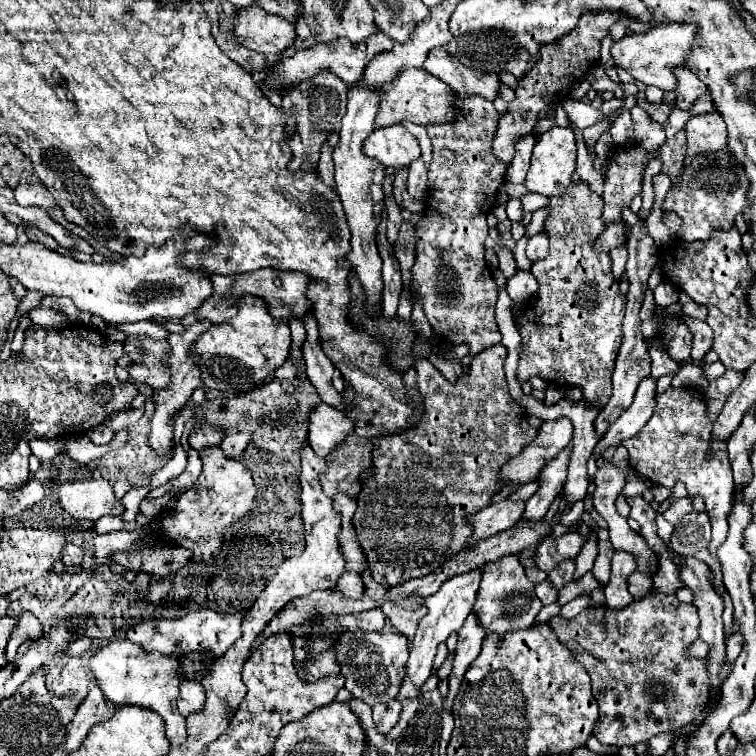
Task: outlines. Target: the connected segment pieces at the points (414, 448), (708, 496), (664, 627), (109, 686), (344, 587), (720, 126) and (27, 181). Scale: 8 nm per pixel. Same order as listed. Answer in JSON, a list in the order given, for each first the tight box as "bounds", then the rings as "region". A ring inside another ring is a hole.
[{"bounds":[352,344,538,586],"region":[[[502,344],[480,352],[472,360],[470,370],[464,372],[456,384],[446,382],[430,360],[416,360],[414,368],[418,372],[418,388],[424,396],[426,414],[418,428],[374,440],[374,472],[364,476],[358,510],[352,518],[358,542],[376,582],[388,586],[404,584],[412,578],[434,572],[444,560],[448,560],[448,556],[456,556],[456,552],[472,540],[472,524],[468,524],[468,516],[486,508],[492,502],[492,496],[504,488],[504,482],[500,482],[500,468],[504,462],[522,452],[536,438],[538,430],[528,424],[528,416],[508,394],[504,378],[506,356],[508,350]]]},{"bounds":[624,388,736,556],"region":[[[668,388],[664,394],[656,398],[656,408],[652,418],[646,422],[646,426],[636,434],[634,438],[626,440],[624,446],[630,452],[630,466],[646,476],[654,484],[662,484],[666,488],[672,488],[674,482],[684,482],[688,488],[688,496],[696,498],[702,496],[706,502],[708,518],[712,522],[712,540],[708,544],[710,554],[716,556],[716,548],[724,544],[724,536],[728,536],[728,516],[732,512],[732,500],[736,496],[736,484],[732,480],[732,468],[728,462],[728,452],[724,442],[710,444],[712,438],[712,422],[706,418],[706,400],[696,388]]]},{"bounds":[550,594,710,746],"region":[[[654,594],[642,600],[634,600],[624,608],[598,606],[592,608],[592,612],[596,614],[594,618],[578,614],[570,620],[560,616],[554,616],[550,620],[550,626],[556,632],[558,640],[572,652],[572,656],[586,668],[592,678],[592,692],[600,708],[600,720],[592,734],[602,744],[636,746],[638,742],[648,742],[660,732],[688,726],[704,710],[710,682],[704,660],[688,658],[684,654],[684,648],[698,638],[700,620],[696,616],[696,606],[680,602],[674,594]],[[654,682],[660,682],[664,686],[664,694],[654,696],[650,692],[650,686]]]},{"bounds":[90,640,188,744],"region":[[[114,640],[90,656],[90,670],[98,682],[98,688],[104,692],[108,700],[112,700],[116,706],[138,704],[158,712],[166,722],[170,742],[184,744],[184,736],[188,736],[188,732],[186,732],[186,720],[176,708],[178,684],[180,684],[174,666],[176,658],[178,654],[164,656],[160,652],[144,652],[140,646],[128,640]]]},{"bounds":[328,570,366,598],"region":[[[346,570],[340,576],[340,580],[332,588],[328,588],[328,592],[342,594],[344,598],[362,598],[366,594],[364,584],[362,584],[362,576],[358,572],[350,572],[350,570]]]},{"bounds":[684,112,728,168],"region":[[[706,112],[706,114],[692,116],[686,122],[684,132],[686,132],[686,140],[688,140],[688,152],[686,152],[686,158],[684,158],[684,168],[686,168],[686,164],[692,162],[692,158],[696,158],[700,154],[716,154],[716,152],[724,150],[726,144],[728,144],[726,124],[724,124],[724,120],[722,120],[722,116],[718,112]]]},{"bounds":[14,172,60,212],"region":[[[24,172],[24,176],[20,178],[18,188],[14,190],[16,200],[20,206],[40,206],[46,212],[52,212],[60,206],[56,206],[56,202],[52,200],[52,194],[40,184],[36,174],[28,174]]]}]

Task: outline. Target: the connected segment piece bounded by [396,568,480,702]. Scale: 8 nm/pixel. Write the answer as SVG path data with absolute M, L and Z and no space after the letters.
M474 568L474 570L460 574L460 576L452 576L452 580L446 580L436 594L426 598L428 614L420 620L418 630L412 638L410 660L406 664L406 676L404 676L404 682L402 682L402 690L396 696L398 702L416 700L422 694L422 686L432 674L432 662L436 658L438 644L446 642L446 638L452 632L462 628L466 616L472 612L472 600L476 600L476 588L480 588L480 568Z

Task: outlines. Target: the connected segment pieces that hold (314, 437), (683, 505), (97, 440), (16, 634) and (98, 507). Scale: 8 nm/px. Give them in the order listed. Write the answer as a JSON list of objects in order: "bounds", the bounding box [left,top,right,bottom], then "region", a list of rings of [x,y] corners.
[{"bounds":[308,404,354,458],"region":[[[320,404],[312,410],[308,442],[316,456],[326,458],[332,452],[332,448],[340,446],[348,438],[348,434],[354,434],[354,424],[352,418],[344,412],[328,404]]]},{"bounds":[664,498,692,524],"region":[[[680,498],[680,500],[674,500],[672,504],[670,504],[670,508],[664,512],[664,518],[668,520],[668,522],[672,522],[672,524],[676,524],[676,522],[680,522],[686,514],[690,514],[692,512],[692,500],[690,498]]]},{"bounds":[88,424,114,444],"region":[[[100,424],[100,426],[96,426],[96,428],[92,428],[90,432],[88,432],[88,436],[90,436],[90,440],[94,442],[94,444],[108,444],[112,438],[114,438],[114,430],[112,428],[108,428],[106,424]]]},{"bounds":[6,610,42,660],"region":[[[8,610],[6,612],[10,618],[16,618],[18,624],[14,626],[12,630],[12,636],[10,636],[10,642],[6,646],[6,658],[8,660],[14,660],[16,658],[16,650],[22,642],[30,640],[30,638],[38,638],[42,636],[42,624],[38,622],[38,618],[28,612],[28,610]]]},{"bounds":[58,478,124,520],"region":[[[104,478],[66,482],[58,488],[58,496],[62,508],[76,520],[98,520],[106,514],[124,512],[124,506],[112,492],[112,484]]]}]

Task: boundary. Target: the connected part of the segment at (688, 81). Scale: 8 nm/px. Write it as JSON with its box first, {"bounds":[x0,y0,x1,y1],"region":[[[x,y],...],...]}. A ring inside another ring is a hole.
{"bounds":[676,66,706,110],"region":[[[686,66],[676,68],[676,78],[678,78],[678,90],[676,90],[676,104],[682,110],[692,110],[692,106],[696,104],[698,98],[702,98],[702,94],[706,94],[706,84]]]}

